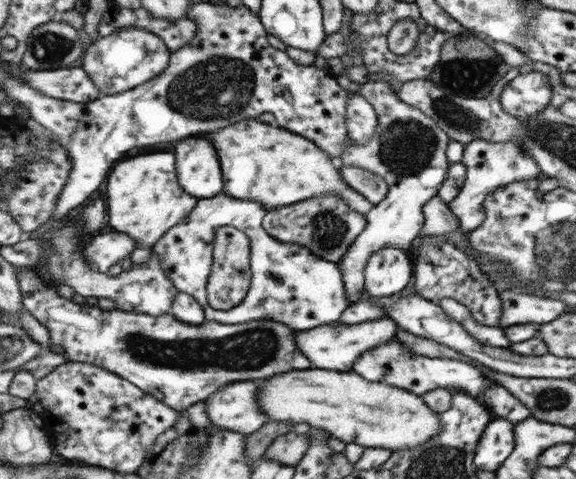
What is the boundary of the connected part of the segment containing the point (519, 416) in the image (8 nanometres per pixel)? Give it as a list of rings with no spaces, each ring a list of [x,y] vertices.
[[[495,382],[480,394],[479,400],[493,411],[495,417],[508,419],[513,424],[531,416],[530,410],[520,400]]]

